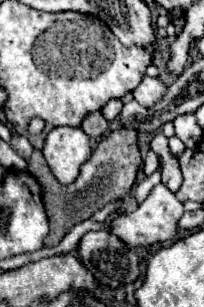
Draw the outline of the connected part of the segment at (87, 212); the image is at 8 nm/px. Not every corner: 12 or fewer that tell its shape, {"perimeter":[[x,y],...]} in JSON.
{"perimeter":[[134,130],[102,138],[80,176],[58,184],[42,152],[42,186],[56,246],[72,226],[126,196],[142,158]]}

